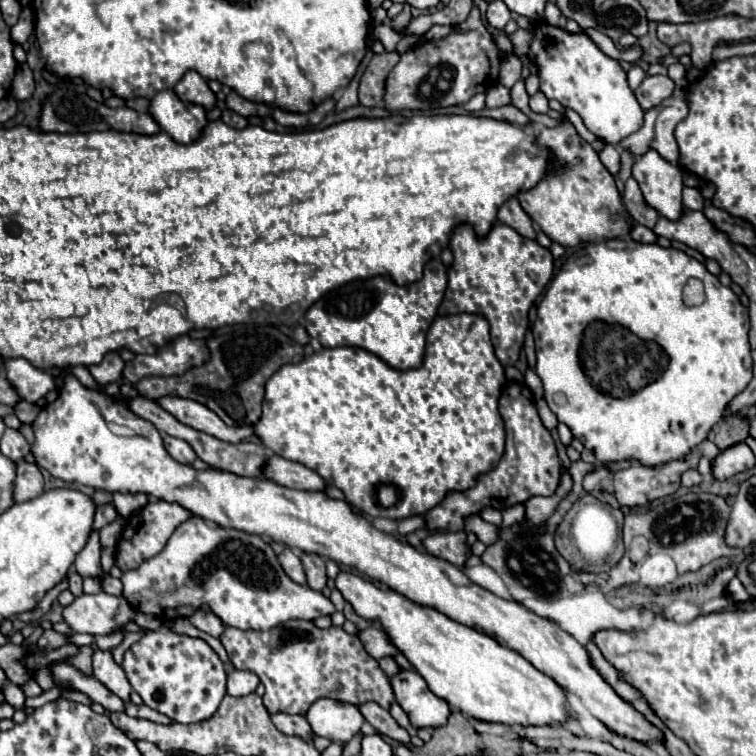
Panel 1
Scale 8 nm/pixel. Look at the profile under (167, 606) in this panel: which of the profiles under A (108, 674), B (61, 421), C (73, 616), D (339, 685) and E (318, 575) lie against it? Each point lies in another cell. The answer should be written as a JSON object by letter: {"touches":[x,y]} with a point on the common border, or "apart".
{"A":"apart","B":{"touches":[232,528]},"C":{"touches":[129,603]},"D":{"touches":[268,628]},"E":{"touches":[313,588]}}

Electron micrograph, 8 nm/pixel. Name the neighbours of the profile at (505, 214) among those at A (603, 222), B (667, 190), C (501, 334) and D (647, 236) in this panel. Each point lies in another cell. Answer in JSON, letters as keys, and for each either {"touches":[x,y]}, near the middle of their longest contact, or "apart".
{"A":{"touches":[524,210]},"B":"apart","C":{"touches":[516,230]},"D":"apart"}

